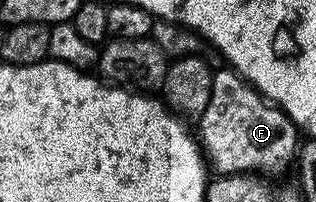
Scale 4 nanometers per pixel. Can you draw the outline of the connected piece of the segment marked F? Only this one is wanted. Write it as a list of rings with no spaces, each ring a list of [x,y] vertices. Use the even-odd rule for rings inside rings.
[[[228,66],[218,67],[213,73],[211,82],[211,102],[207,102],[207,110],[203,110],[199,121],[199,147],[212,171],[217,174],[247,172],[250,174],[273,174],[281,172],[294,163],[299,147],[299,129],[291,122],[291,118],[276,104],[265,99],[249,81]]]

